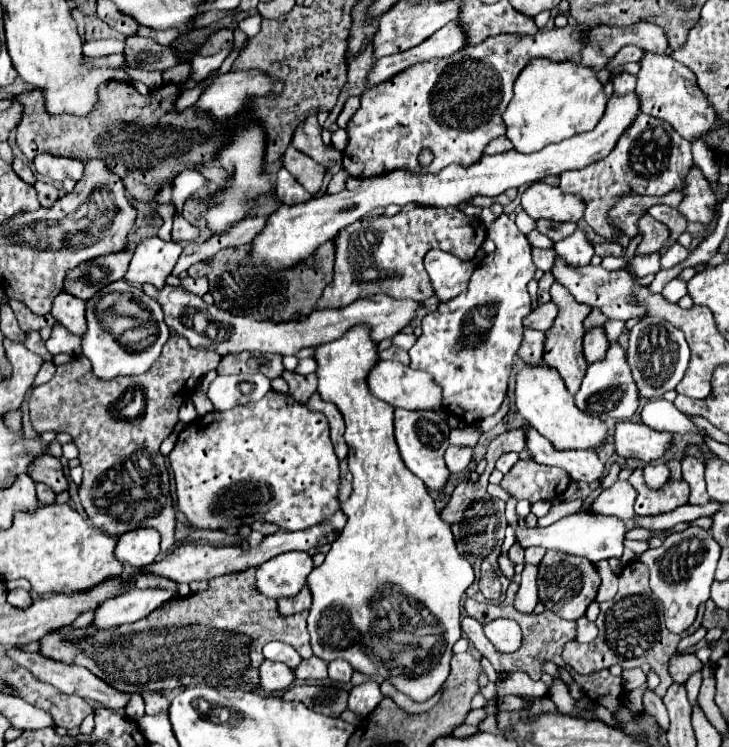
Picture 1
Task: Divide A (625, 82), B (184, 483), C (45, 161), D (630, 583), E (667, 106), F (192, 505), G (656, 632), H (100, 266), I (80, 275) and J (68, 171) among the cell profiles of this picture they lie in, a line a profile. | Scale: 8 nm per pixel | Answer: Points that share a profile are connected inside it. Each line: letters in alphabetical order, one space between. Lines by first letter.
A
B F
C J
D G
E
H I

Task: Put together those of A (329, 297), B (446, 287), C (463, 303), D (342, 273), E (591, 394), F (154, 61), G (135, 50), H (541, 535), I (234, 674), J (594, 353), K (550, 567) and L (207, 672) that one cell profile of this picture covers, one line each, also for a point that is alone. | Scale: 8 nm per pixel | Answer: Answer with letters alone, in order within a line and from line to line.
A D
B
C
E
F G
H
I L
J
K

